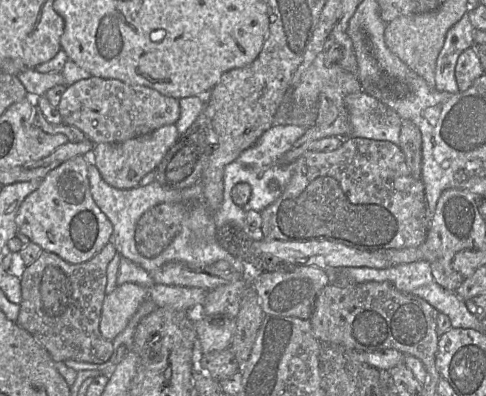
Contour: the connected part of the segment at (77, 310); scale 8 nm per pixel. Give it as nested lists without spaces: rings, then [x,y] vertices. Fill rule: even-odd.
[[[109,241],[96,255],[86,262],[72,264],[53,252],[43,250],[39,257],[26,266],[21,278],[22,300],[16,323],[28,331],[57,361],[69,359],[91,363],[106,362],[112,355],[111,340],[100,333],[100,317],[107,283],[107,266],[117,250]]]

